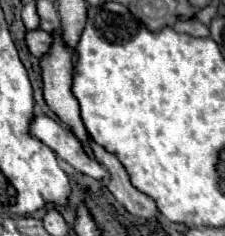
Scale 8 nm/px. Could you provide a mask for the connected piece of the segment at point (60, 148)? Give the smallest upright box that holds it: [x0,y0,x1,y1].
[31,116,109,180]

